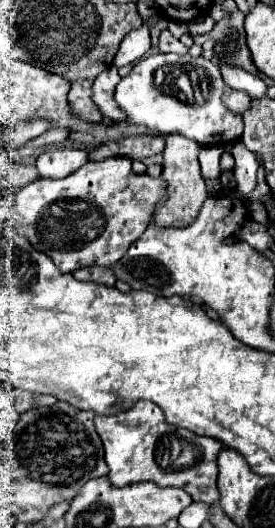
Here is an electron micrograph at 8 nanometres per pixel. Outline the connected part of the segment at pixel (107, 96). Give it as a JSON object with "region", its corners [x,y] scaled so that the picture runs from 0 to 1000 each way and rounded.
{"region":[[[404,123],[338,157],[338,191],[367,206],[375,222],[389,222],[404,229],[455,229],[455,210],[411,188],[411,176],[418,176],[418,165],[433,153],[440,153],[440,146],[425,138],[425,127]]]}

